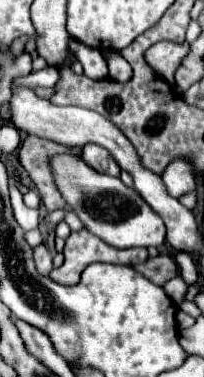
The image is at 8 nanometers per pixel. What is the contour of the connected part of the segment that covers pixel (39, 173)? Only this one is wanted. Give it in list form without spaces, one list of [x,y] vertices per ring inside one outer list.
[[[25,136],[21,148],[19,148],[19,162],[21,166],[29,172],[31,180],[35,182],[43,204],[47,210],[59,210],[65,206],[61,194],[57,192],[53,184],[53,176],[47,166],[49,154],[62,154],[73,152],[73,154],[82,155],[81,147],[68,147],[49,140],[39,140],[37,136]]]

